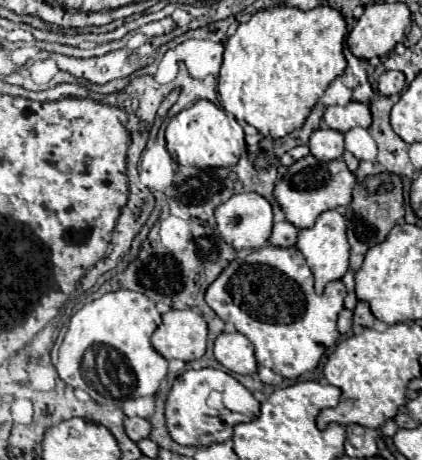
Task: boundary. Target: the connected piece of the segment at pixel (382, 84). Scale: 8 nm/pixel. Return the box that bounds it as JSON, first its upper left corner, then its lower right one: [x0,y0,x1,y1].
[379,71,405,95]

